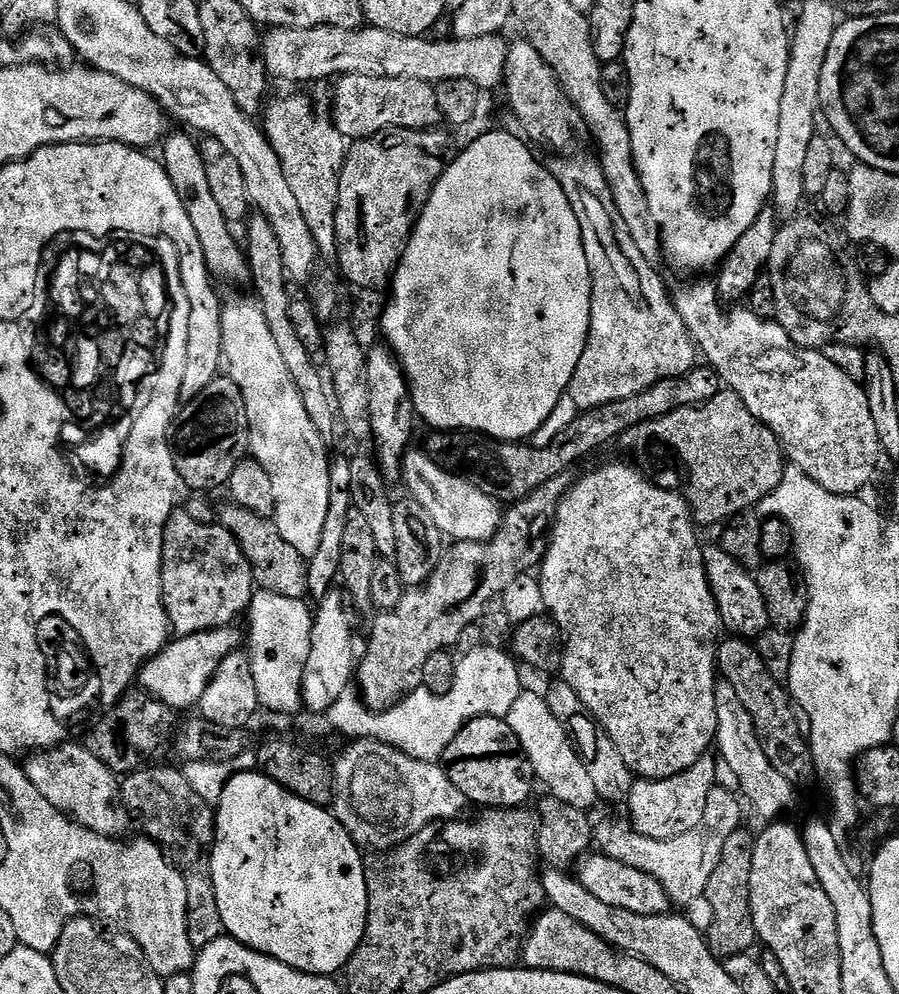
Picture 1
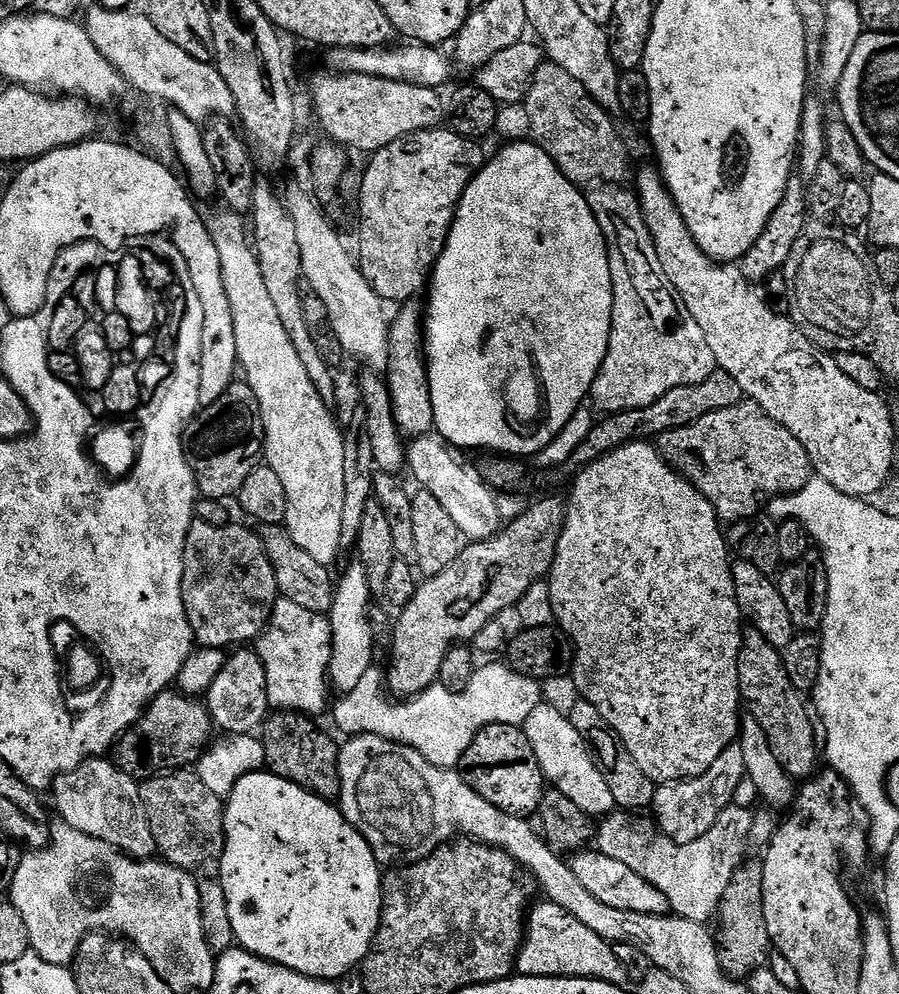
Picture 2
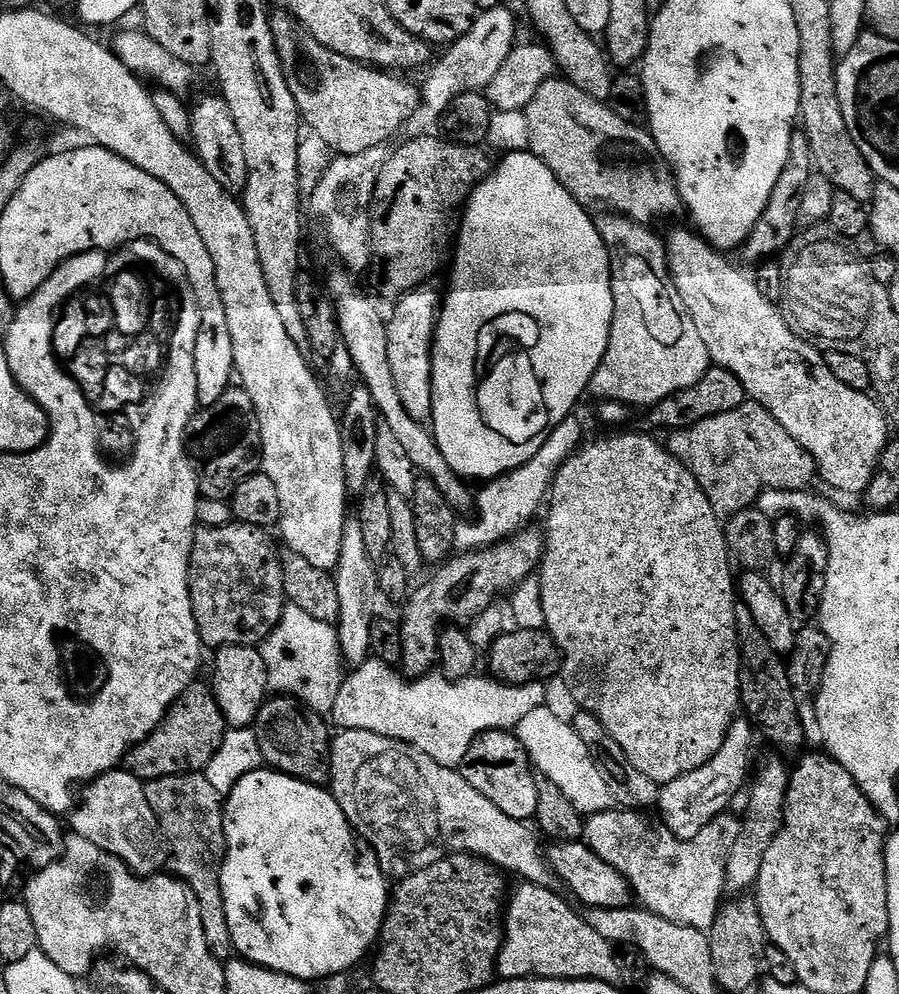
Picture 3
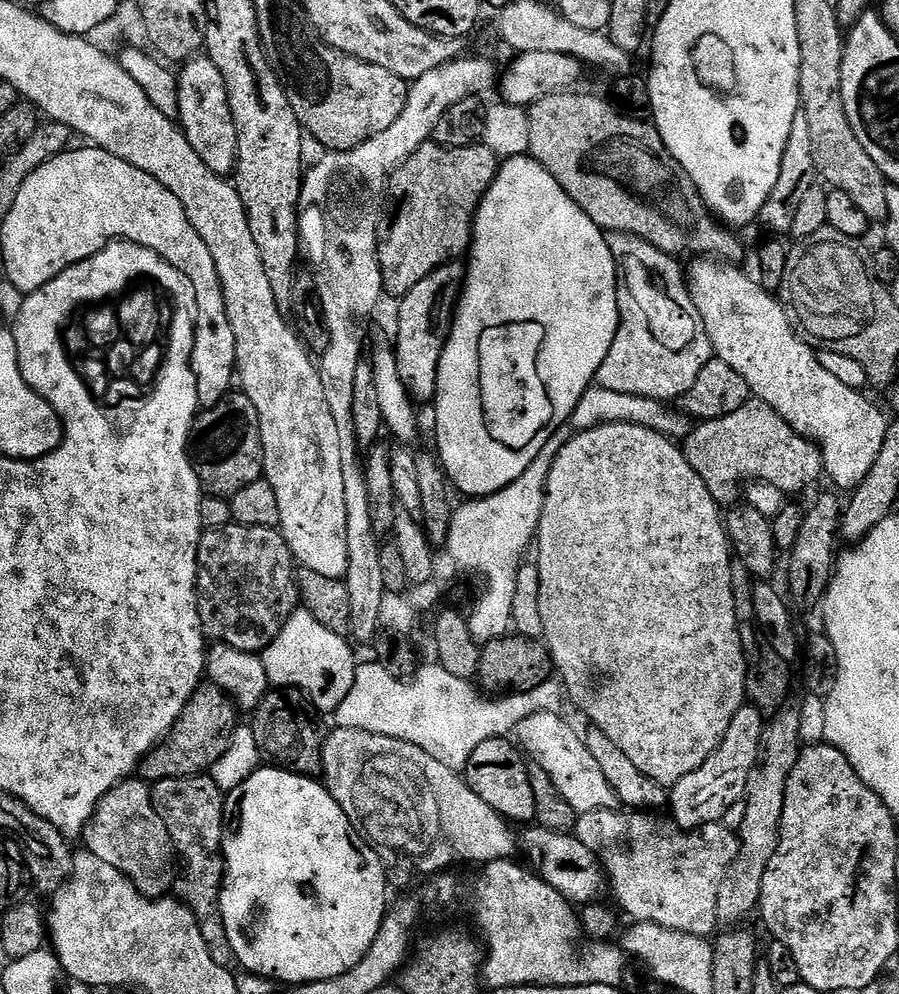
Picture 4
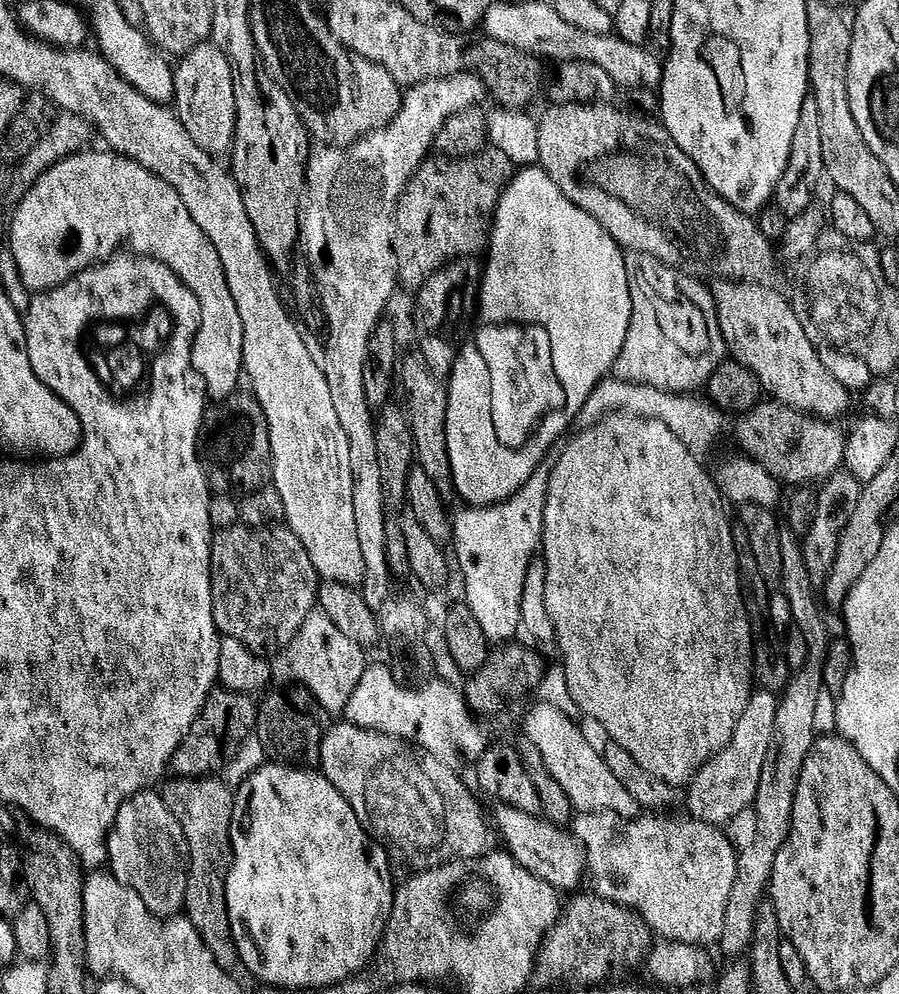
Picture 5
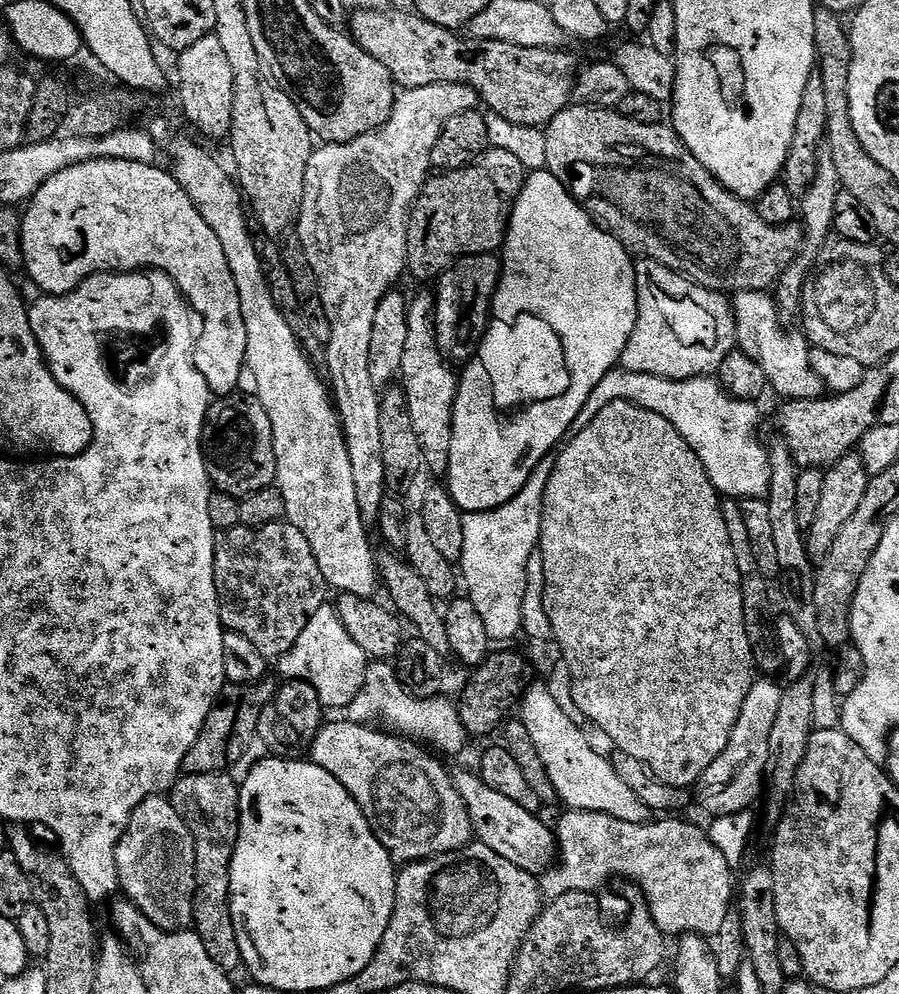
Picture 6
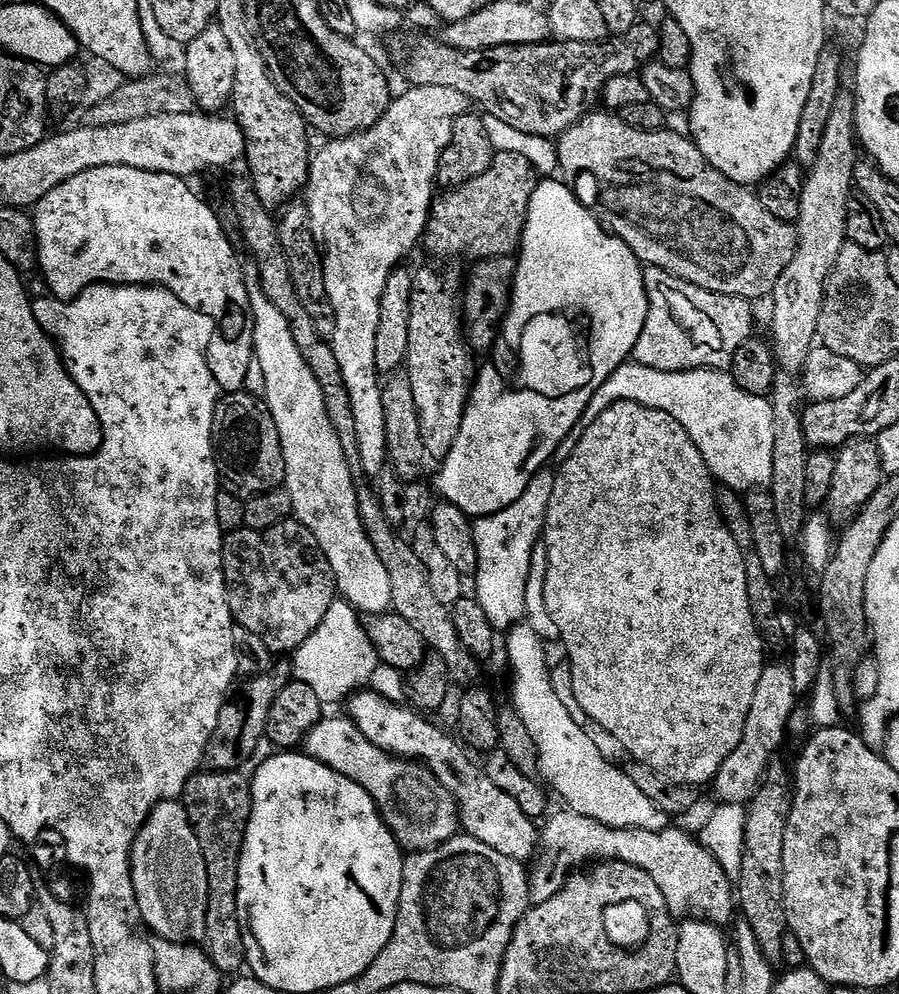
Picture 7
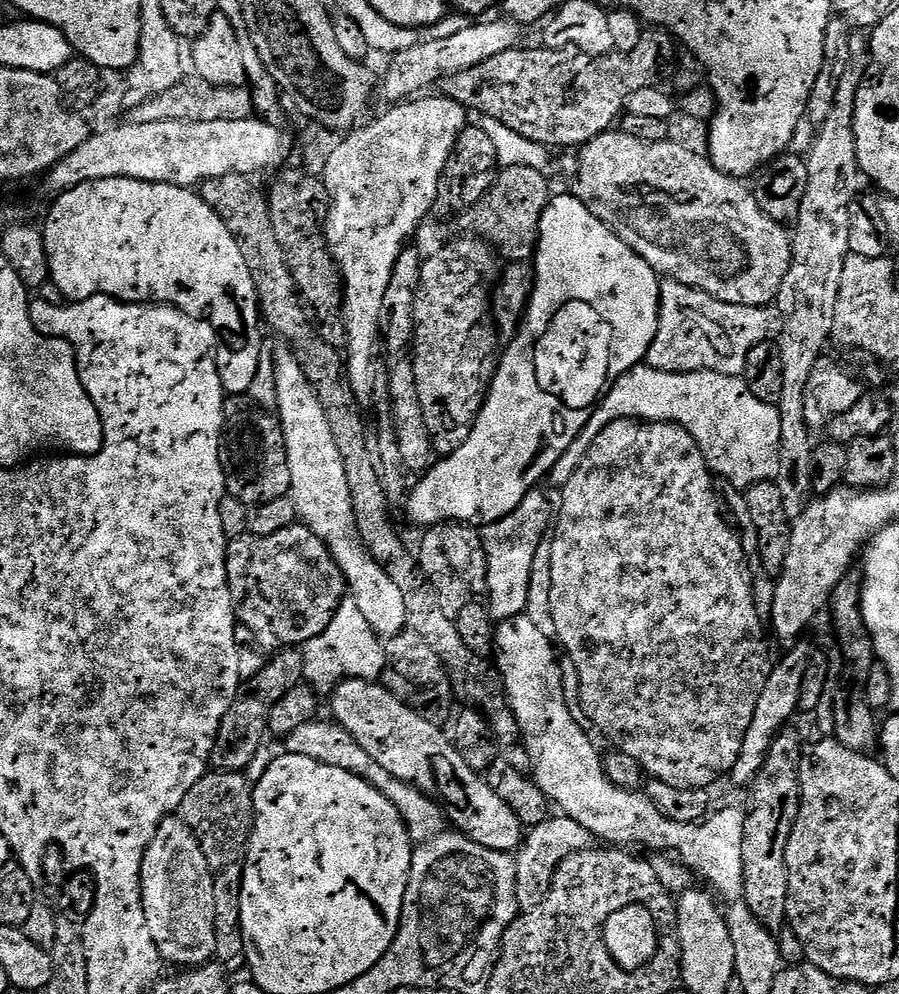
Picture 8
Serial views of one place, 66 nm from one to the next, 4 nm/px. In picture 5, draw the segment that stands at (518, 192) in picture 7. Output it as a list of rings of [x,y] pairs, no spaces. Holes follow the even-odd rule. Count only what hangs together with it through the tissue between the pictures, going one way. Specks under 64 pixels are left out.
[[[491,146],[465,160],[425,160],[410,178],[396,211],[399,283],[419,290],[439,268],[452,260],[479,257],[479,252],[489,247],[493,216],[513,175],[510,158]]]

